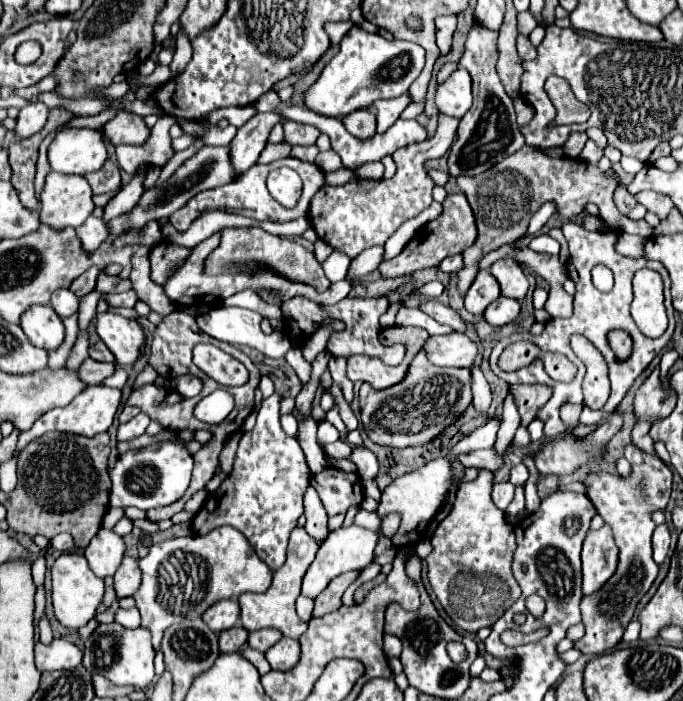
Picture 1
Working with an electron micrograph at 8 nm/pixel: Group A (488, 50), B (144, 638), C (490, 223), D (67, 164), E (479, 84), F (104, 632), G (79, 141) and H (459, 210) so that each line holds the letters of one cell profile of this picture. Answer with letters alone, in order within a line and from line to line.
A E
B F
C
D G
H

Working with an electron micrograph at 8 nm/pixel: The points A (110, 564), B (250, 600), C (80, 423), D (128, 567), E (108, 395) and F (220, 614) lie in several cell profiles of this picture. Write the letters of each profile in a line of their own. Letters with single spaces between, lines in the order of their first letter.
A
B
C E
D
F

